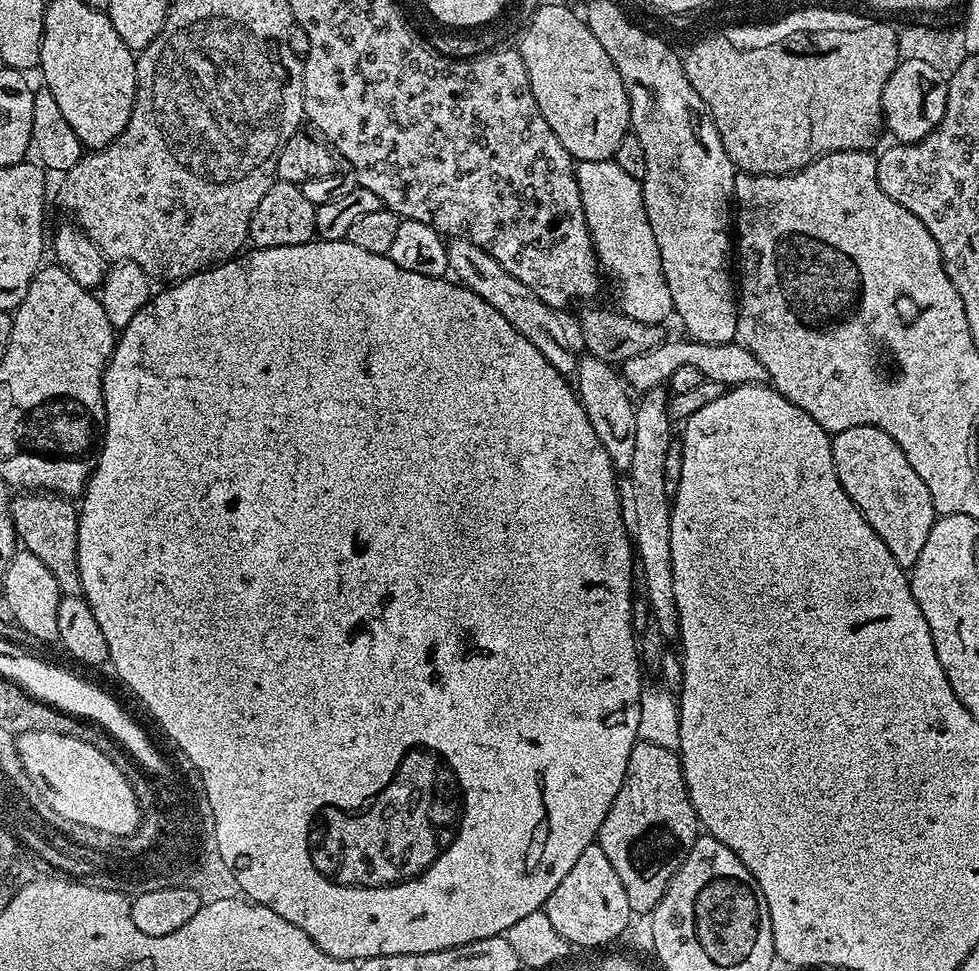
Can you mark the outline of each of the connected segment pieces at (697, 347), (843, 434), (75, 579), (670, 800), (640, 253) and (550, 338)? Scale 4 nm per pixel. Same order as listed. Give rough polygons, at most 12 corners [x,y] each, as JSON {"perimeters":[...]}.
{"perimeters":[[[668,338],[622,365],[643,394],[683,364],[728,388],[763,384],[766,366],[739,342]],[[874,426],[832,436],[840,485],[912,569],[938,513]],[[47,490],[11,497],[16,539],[81,595],[78,508]],[[637,739],[602,822],[633,913],[697,835],[679,755]],[[611,160],[576,181],[619,311],[664,324],[674,309],[641,181]],[[451,237],[449,273],[490,302],[553,373],[578,356],[557,309],[482,246]]]}

